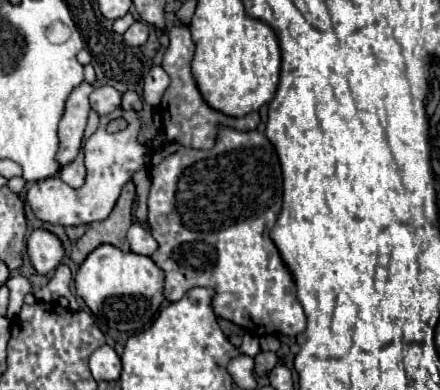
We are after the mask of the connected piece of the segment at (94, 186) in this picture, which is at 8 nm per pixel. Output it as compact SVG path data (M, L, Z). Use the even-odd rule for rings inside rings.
M118 108L112 114L100 116L98 130L84 144L86 170L88 170L86 184L80 190L72 190L68 184L64 184L58 178L54 180L46 178L32 184L32 188L28 190L28 204L34 210L36 218L50 224L60 224L60 226L78 226L78 224L104 220L112 212L112 206L116 204L116 198L120 196L122 186L130 182L138 170L148 168L150 150L138 142L138 132L140 132L140 120L134 110L124 112L122 108ZM116 118L126 118L128 128L116 134L108 134L106 124Z

